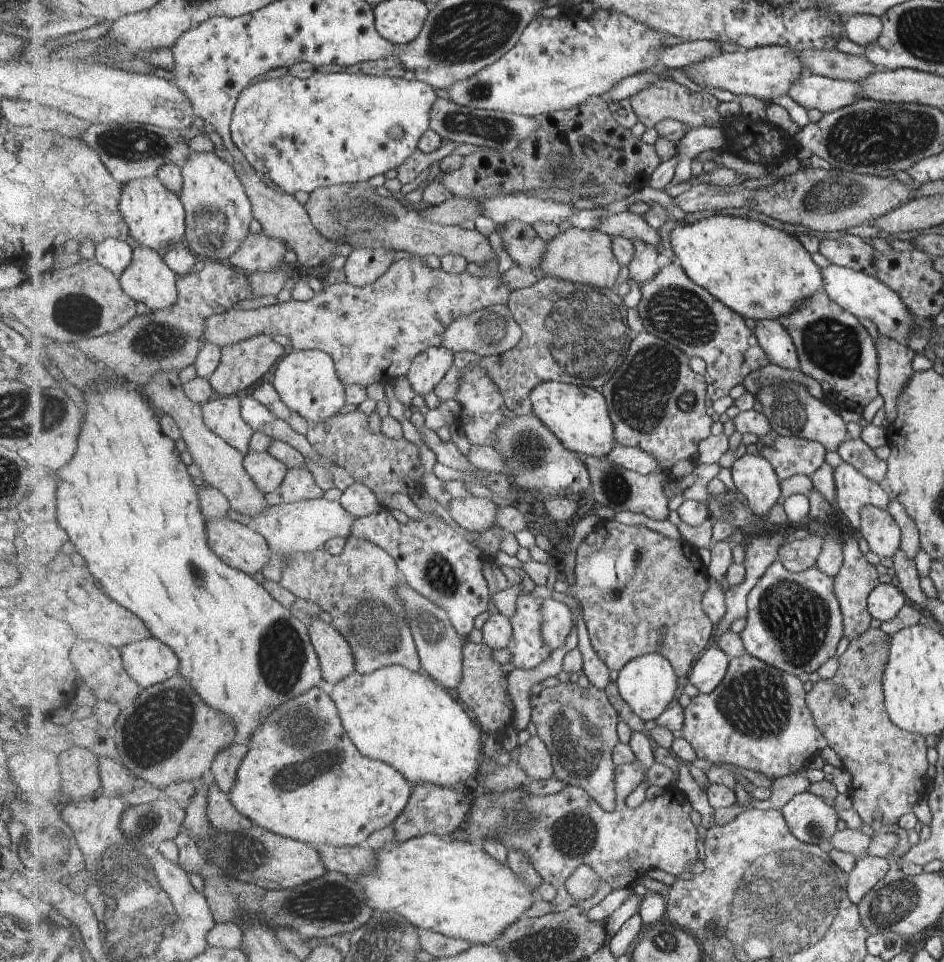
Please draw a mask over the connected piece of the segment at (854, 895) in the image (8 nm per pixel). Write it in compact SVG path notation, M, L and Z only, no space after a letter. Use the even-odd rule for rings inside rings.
M865 855L858 859L855 868L847 876L847 889L851 902L861 904L891 865L892 863L885 857Z

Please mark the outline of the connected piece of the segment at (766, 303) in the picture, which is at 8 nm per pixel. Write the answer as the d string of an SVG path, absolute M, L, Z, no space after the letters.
M716 214L693 223L678 222L670 233L670 243L673 253L691 280L709 290L743 318L755 321L769 318L780 320L781 316L795 312L803 304L803 300L811 299L811 296L825 289L826 280L823 278L822 268L815 264L802 241L795 235L758 220Z

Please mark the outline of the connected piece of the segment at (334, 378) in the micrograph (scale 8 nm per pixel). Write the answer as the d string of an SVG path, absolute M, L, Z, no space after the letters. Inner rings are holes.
M319 349L292 350L279 361L272 384L281 400L308 423L321 424L339 415L347 403L346 385L338 375L334 357Z

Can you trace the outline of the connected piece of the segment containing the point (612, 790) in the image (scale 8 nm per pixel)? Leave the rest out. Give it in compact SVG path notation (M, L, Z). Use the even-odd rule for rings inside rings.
M561 683L554 687L544 687L537 694L529 693L528 717L536 729L536 735L552 751L551 758L555 765L555 776L563 779L567 785L577 785L598 800L604 809L611 812L616 805L616 772L613 760L614 748L619 744L618 724L620 714L611 704L606 689L599 690L593 683L581 688L577 683Z

